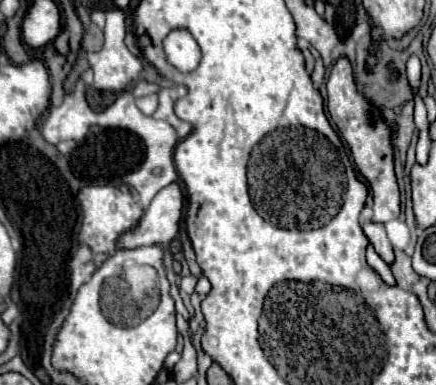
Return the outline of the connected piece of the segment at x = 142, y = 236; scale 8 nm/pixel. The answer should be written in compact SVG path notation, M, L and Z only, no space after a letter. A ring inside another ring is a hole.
M173 181L155 195L155 199L151 201L149 209L145 211L137 227L119 239L117 249L169 243L179 233L181 207L183 207L181 185L179 181Z

